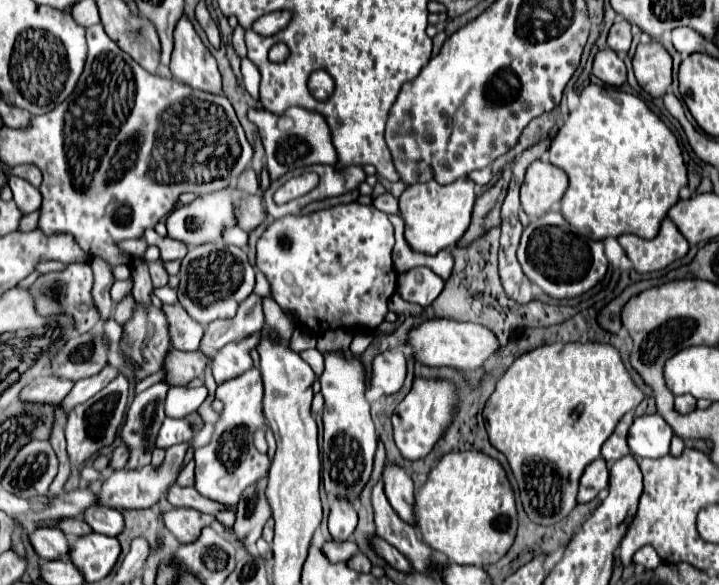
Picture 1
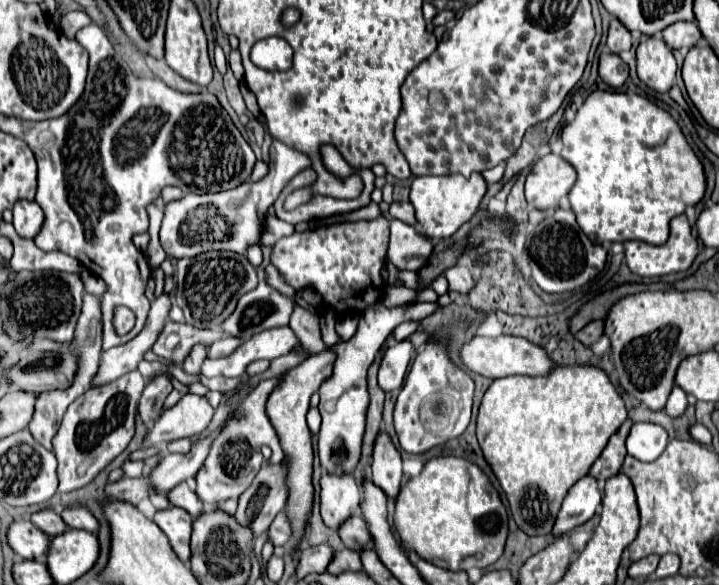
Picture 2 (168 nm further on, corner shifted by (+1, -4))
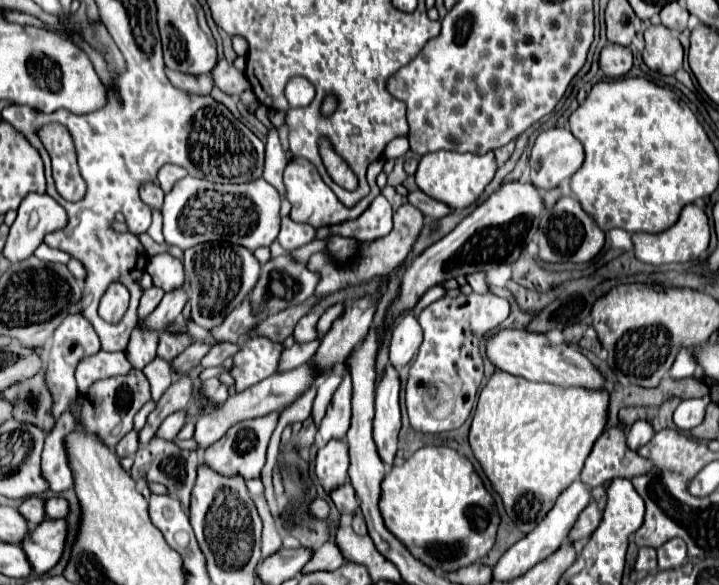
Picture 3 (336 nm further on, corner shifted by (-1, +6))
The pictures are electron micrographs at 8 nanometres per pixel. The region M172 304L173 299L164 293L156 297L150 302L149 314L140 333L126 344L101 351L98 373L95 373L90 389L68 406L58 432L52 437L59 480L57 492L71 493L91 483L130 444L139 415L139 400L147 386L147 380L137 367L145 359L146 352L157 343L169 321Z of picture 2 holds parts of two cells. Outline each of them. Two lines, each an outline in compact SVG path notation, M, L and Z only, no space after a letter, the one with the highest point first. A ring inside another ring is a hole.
M164 293L156 297L150 302L149 314L140 333L126 344L101 351L98 373L95 373L91 387L102 387L125 376L127 372L137 370L139 362L145 359L146 352L151 351L157 343L160 333L168 323L168 312L172 304L173 299Z
M134 370L102 387L90 387L68 406L58 432L52 437L57 459L59 493L71 493L91 483L121 452L134 436L139 400L147 380Z

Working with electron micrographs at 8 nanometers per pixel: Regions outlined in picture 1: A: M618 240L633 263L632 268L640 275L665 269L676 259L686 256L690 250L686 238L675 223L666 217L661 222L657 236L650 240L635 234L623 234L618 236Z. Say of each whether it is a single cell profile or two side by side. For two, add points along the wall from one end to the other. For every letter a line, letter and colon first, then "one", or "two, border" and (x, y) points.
A: one

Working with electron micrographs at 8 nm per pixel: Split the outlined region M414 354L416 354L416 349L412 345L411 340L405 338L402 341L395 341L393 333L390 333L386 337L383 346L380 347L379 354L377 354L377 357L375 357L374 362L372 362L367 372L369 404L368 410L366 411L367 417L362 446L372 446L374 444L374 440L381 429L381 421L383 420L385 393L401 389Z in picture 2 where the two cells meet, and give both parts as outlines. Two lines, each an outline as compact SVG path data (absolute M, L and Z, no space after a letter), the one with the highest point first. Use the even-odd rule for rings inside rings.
M390 333L386 337L383 346L380 347L379 354L377 354L377 357L375 357L374 362L372 362L367 372L369 404L368 410L366 411L367 417L363 436L364 442L362 442L362 446L372 446L378 432L381 429L381 421L383 420L383 406L385 403L385 390L382 390L382 387L379 386L377 374L386 350L394 344L394 341L393 333Z
M408 338L394 341L394 344L388 347L377 374L379 386L385 390L385 393L401 389L414 354L416 354L416 349Z

